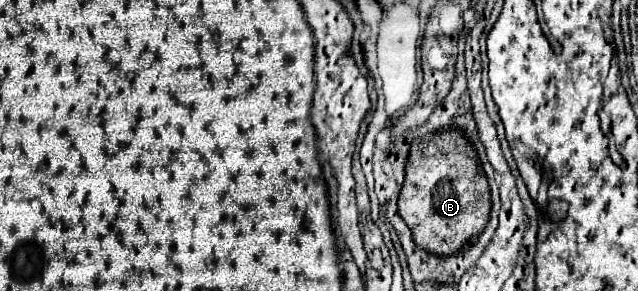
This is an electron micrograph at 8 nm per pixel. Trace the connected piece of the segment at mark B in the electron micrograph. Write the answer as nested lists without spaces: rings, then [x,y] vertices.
[[[450,128],[436,134],[426,134],[424,138],[412,142],[406,166],[406,180],[398,196],[398,214],[408,224],[418,248],[426,248],[426,252],[434,252],[434,256],[454,256],[462,252],[466,244],[472,244],[476,236],[484,232],[490,220],[490,208],[490,186],[482,170],[482,162],[460,130]]]

